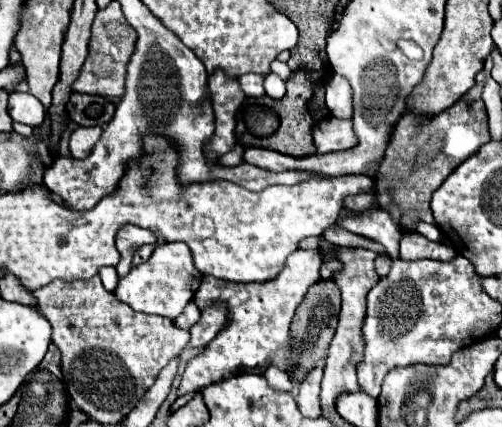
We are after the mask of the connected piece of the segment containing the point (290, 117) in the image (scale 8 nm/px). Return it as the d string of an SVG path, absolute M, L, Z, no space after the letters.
M293 71L291 77L287 79L287 95L283 99L275 101L271 97L259 97L259 99L253 101L257 105L273 109L279 115L279 119L281 119L279 129L273 135L269 135L269 137L255 137L245 127L241 127L241 129L235 131L239 143L273 149L273 151L279 151L279 153L285 153L285 155L291 155L291 157L315 155L315 143L313 143L313 135L311 135L311 131L313 131L313 117L309 115L309 109L307 109L307 101L311 99L311 95L313 95L311 75L307 75L307 71Z

